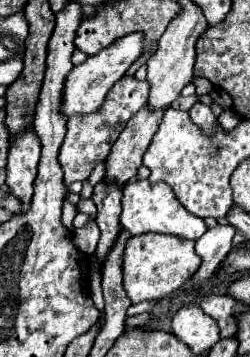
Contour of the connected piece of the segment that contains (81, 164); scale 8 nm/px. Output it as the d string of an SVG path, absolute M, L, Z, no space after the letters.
M124 75L120 81L114 83L114 87L108 91L102 107L96 113L88 115L72 115L68 117L68 131L64 137L64 143L58 153L58 161L64 169L64 183L70 185L74 181L84 181L90 177L96 163L104 161L110 153L110 147L126 127L128 119L148 101L148 81L136 79L134 75Z

